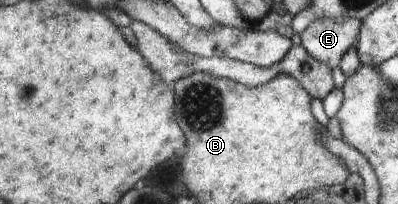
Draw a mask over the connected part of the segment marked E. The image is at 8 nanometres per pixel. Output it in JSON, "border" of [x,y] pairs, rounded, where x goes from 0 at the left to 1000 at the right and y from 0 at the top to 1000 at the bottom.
{"border":[[[799,88],[751,176],[764,245],[799,294],[844,333],[859,275],[902,196],[907,98],[889,88]]]}

